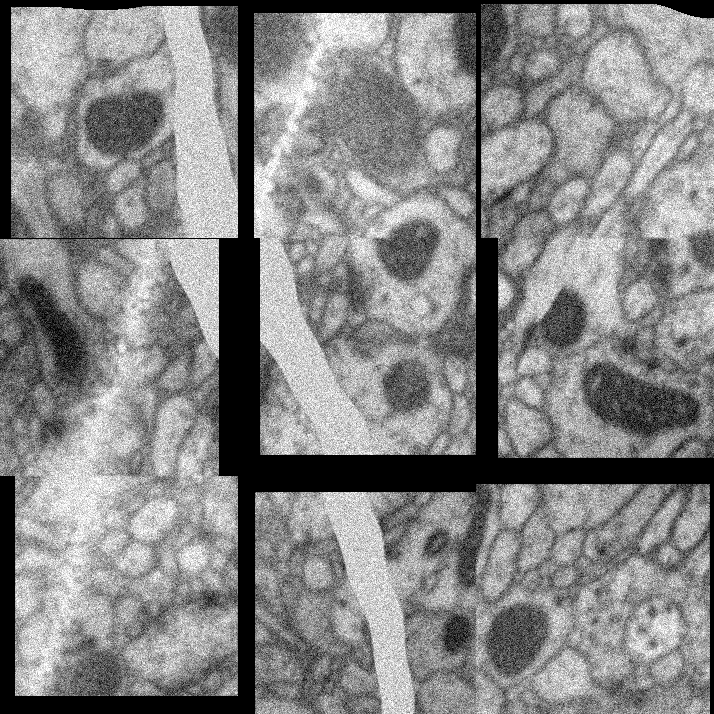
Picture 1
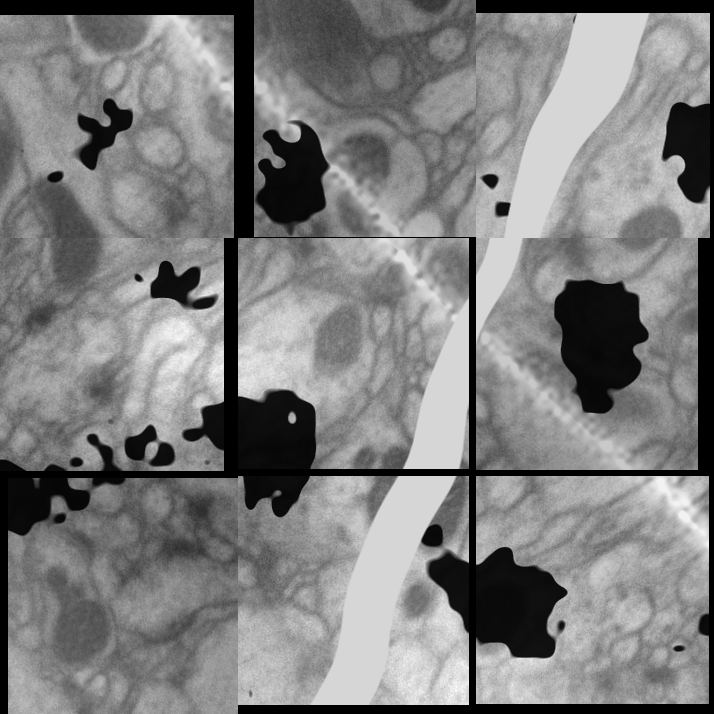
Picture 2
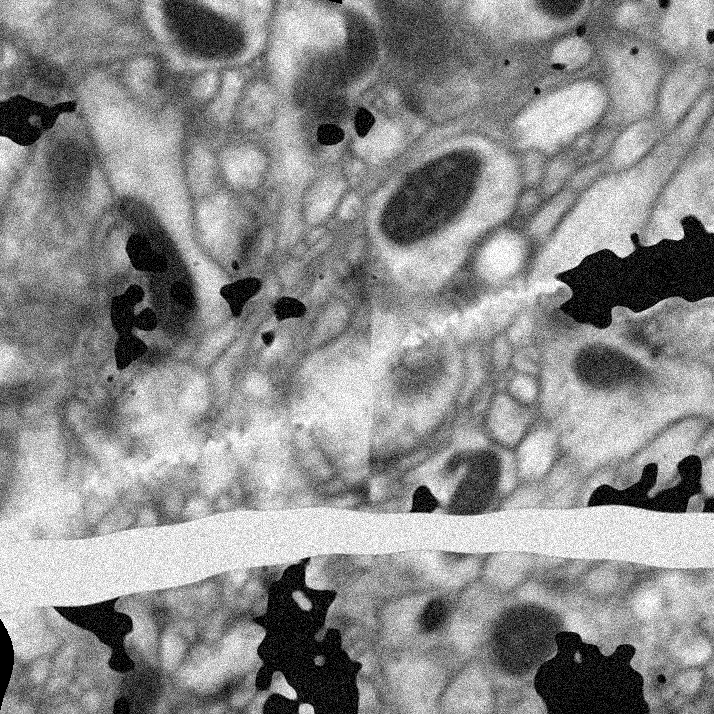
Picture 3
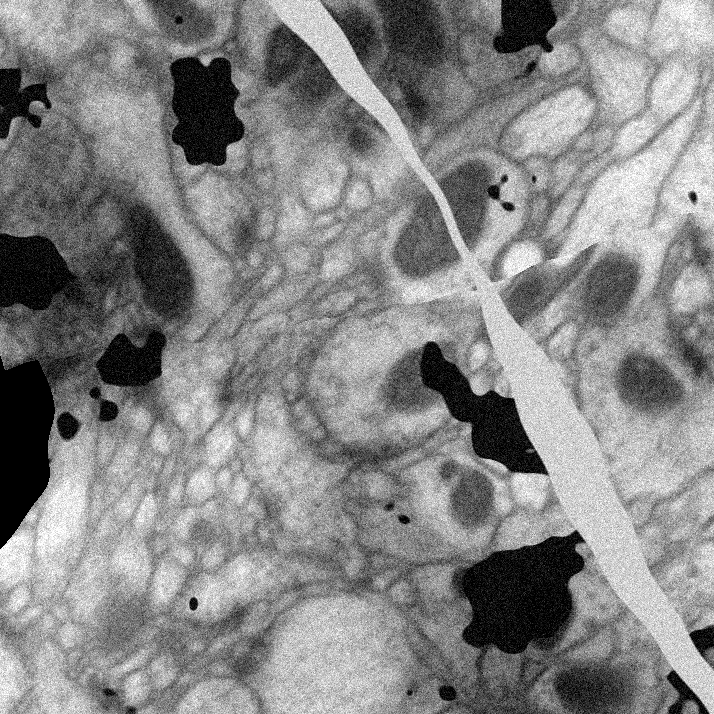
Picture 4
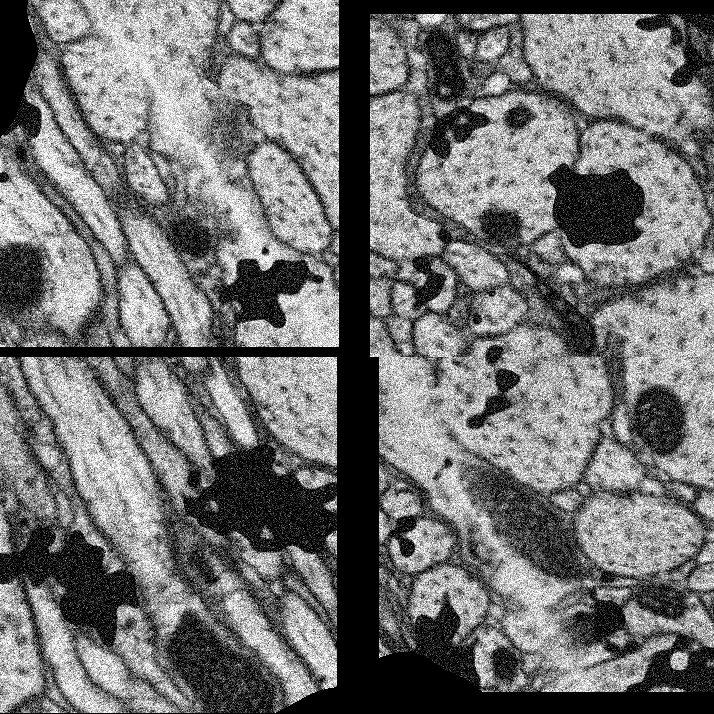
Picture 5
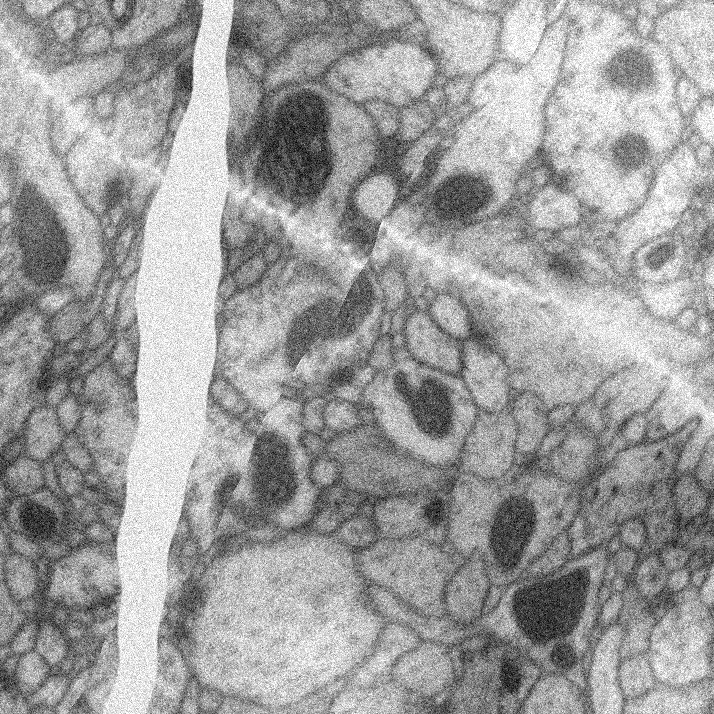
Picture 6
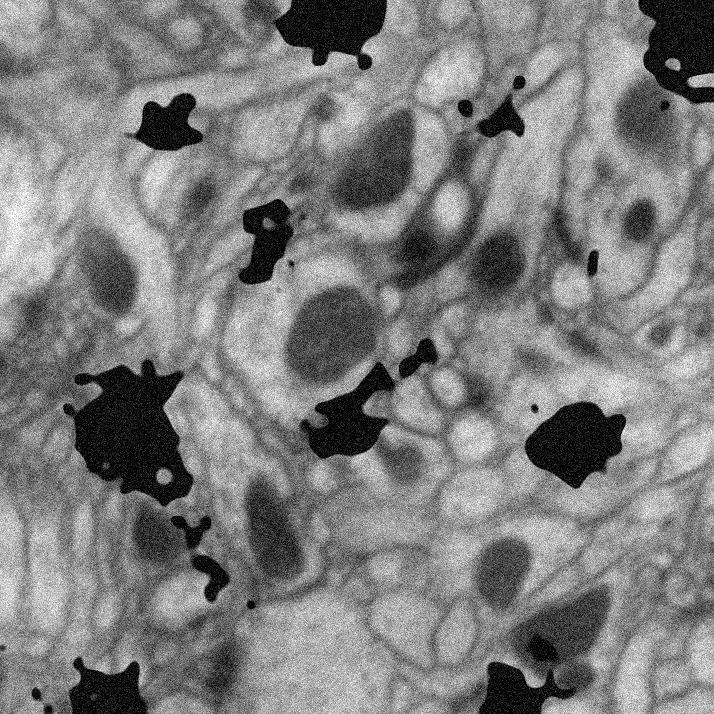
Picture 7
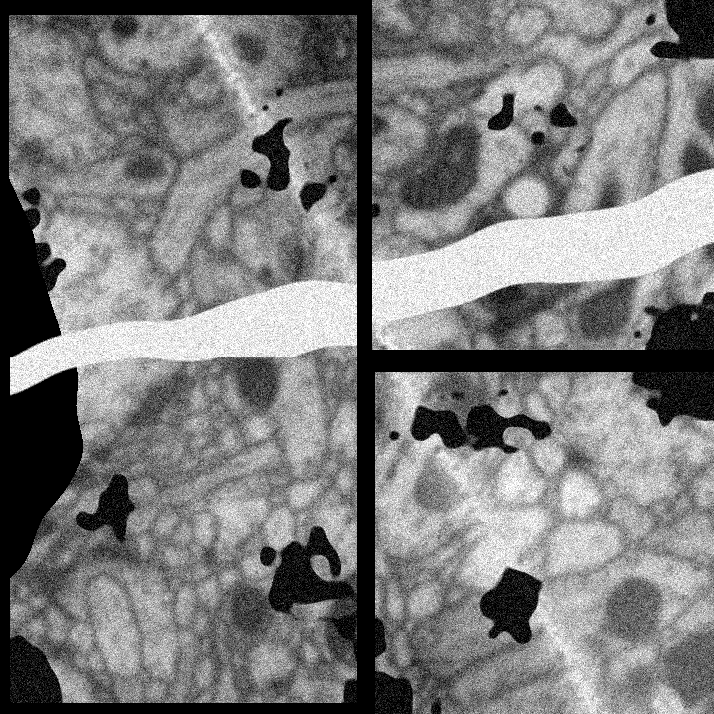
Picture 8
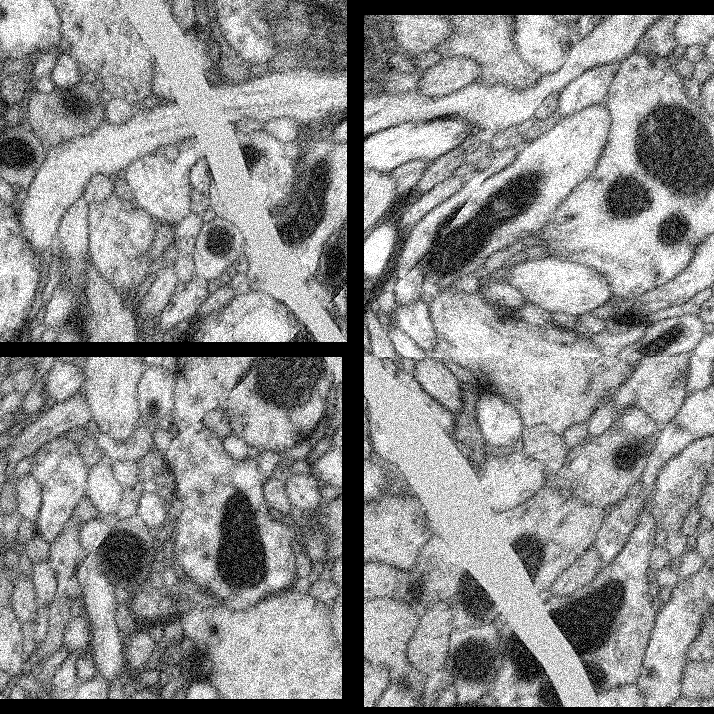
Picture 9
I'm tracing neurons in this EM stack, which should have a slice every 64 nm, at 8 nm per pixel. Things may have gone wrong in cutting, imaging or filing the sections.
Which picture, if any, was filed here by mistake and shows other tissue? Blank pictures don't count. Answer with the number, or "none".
5

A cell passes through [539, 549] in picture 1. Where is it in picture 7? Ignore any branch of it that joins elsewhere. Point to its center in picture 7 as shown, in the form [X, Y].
[529, 472]

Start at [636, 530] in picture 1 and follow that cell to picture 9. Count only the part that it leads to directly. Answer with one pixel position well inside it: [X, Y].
[657, 387]

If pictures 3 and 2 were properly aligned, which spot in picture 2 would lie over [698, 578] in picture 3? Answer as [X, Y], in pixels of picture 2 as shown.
[661, 546]

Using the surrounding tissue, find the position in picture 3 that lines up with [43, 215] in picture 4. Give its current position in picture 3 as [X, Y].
[64, 242]

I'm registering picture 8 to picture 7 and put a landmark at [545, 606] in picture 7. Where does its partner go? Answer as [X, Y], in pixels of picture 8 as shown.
[686, 635]

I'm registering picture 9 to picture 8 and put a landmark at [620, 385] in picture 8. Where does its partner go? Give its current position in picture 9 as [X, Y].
[483, 313]

